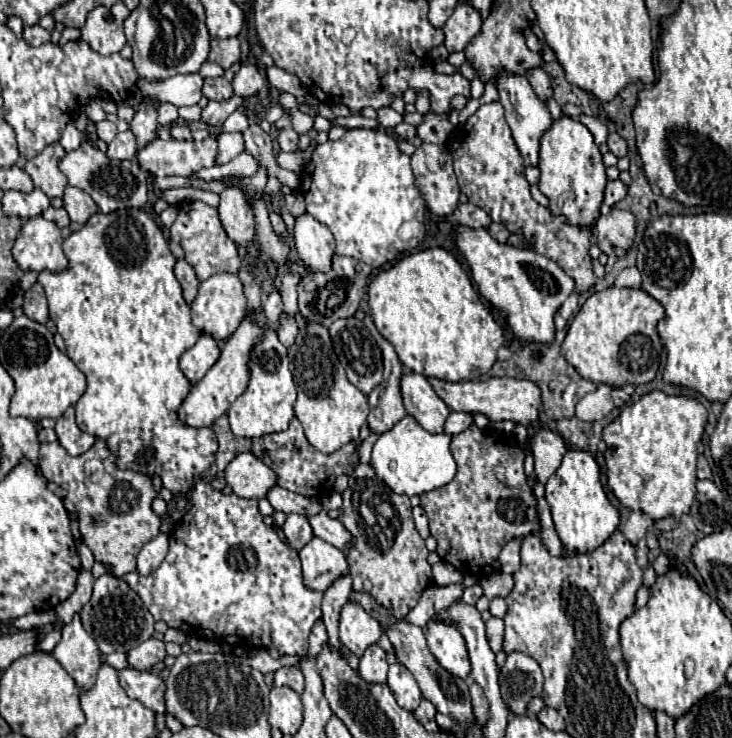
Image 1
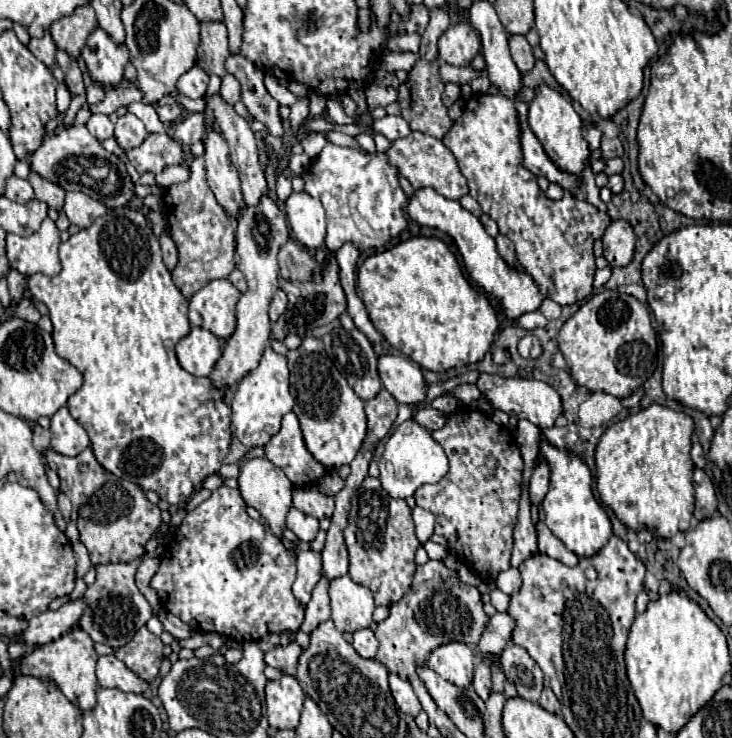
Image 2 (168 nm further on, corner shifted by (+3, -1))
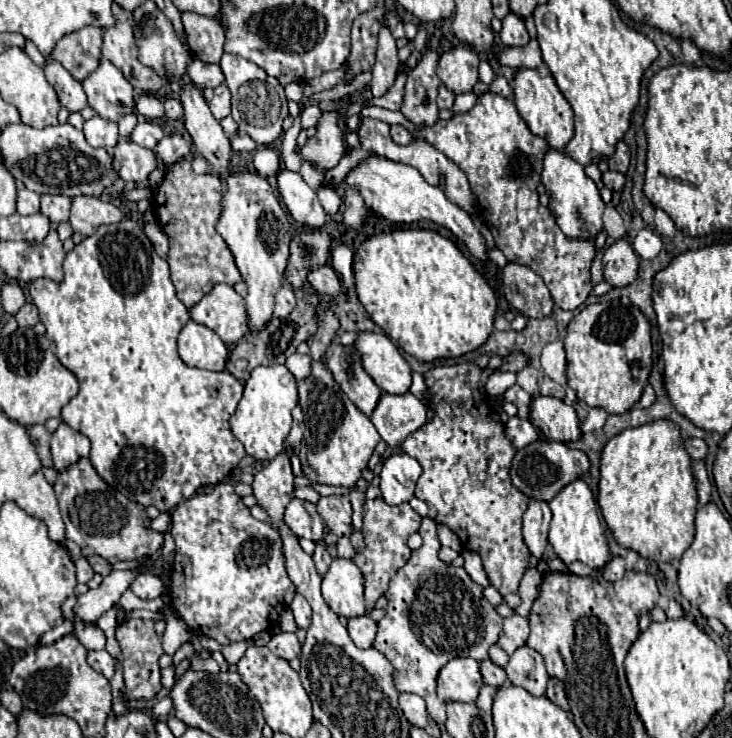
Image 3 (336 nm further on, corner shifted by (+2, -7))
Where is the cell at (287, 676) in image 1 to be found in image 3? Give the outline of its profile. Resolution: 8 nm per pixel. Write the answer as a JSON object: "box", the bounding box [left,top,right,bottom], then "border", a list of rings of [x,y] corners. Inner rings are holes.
{"box":[267,632,301,662],"border":[[[289,632],[275,634],[275,636],[269,640],[267,648],[269,648],[275,656],[279,656],[279,658],[283,658],[283,660],[289,660],[289,662],[301,654],[301,642],[297,640],[295,634],[289,634]]]}

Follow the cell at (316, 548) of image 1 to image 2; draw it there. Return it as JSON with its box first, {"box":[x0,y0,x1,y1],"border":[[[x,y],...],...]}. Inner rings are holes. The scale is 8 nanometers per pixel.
{"box":[294,550,320,606],"border":[[[306,550],[306,552],[298,552],[296,554],[296,580],[294,580],[294,596],[300,602],[300,606],[306,606],[310,600],[310,592],[312,588],[318,584],[320,580],[320,554],[314,550]]]}

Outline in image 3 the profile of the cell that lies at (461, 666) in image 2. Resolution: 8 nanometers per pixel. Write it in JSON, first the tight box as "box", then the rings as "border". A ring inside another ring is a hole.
{"box":[437,658,481,702],"border":[[[453,658],[449,660],[437,676],[439,700],[475,702],[481,688],[479,662],[473,658]]]}

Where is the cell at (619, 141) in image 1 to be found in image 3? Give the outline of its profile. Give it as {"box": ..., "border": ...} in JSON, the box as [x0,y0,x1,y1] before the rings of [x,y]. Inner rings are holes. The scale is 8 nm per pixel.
{"box":[607,142,629,172],"border":[[[617,142],[615,152],[607,158],[609,162],[609,170],[617,170],[617,172],[627,172],[629,168],[629,148],[625,142]]]}

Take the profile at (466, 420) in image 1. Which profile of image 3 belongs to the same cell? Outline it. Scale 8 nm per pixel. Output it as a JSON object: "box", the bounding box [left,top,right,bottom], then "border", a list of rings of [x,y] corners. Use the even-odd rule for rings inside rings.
{"box":[371,392,427,446],"border":[[[411,392],[405,396],[383,394],[371,414],[371,422],[381,438],[391,446],[401,446],[405,438],[427,422],[427,406]]]}

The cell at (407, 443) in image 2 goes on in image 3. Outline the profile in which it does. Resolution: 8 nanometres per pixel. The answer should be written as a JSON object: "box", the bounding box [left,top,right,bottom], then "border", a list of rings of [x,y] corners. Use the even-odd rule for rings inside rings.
{"box":[381,452,421,504],"border":[[[393,452],[381,470],[381,496],[387,504],[403,504],[413,498],[415,484],[421,478],[421,464],[405,452]]]}

